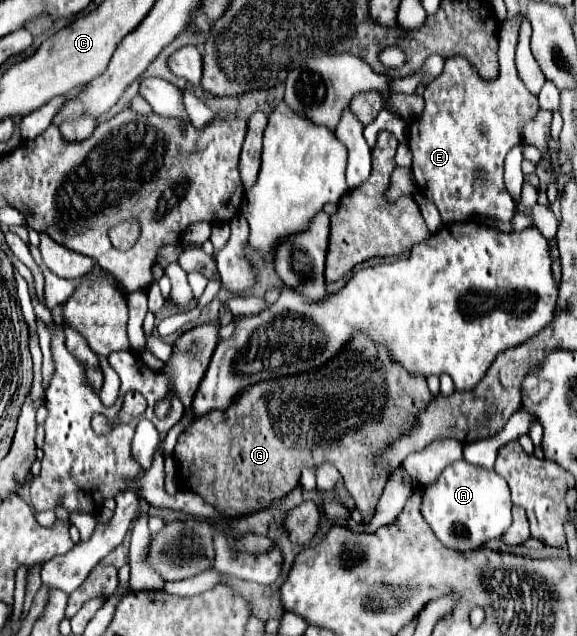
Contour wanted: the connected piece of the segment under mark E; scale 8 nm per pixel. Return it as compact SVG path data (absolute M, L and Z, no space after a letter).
M520 16L512 22L502 22L500 74L496 80L482 80L470 60L452 56L446 60L444 72L434 84L428 84L428 92L424 94L426 108L416 120L418 132L408 142L414 154L412 172L418 188L436 204L444 222L470 220L472 214L510 222L514 216L516 204L504 184L504 158L522 140L524 122L538 112L538 98L514 74L518 24Z

